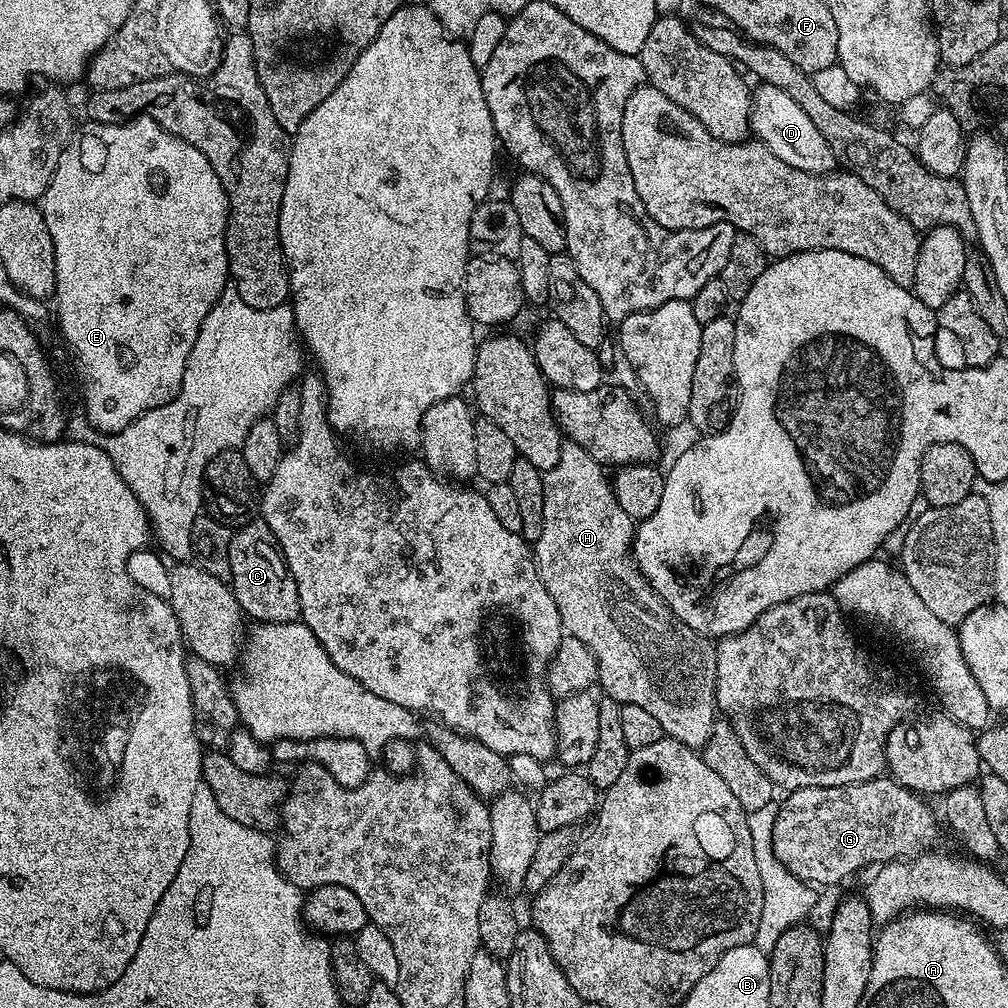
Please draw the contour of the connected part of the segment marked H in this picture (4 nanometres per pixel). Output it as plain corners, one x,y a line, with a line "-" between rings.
564,446
560,450
560,460
558,463
551,468
549,472
544,473
544,505
542,506
542,514
544,515
544,525
540,531
540,536
534,542
534,555
536,557
536,568
540,572
542,582
546,586
546,590
550,590
550,598
554,598
554,602
558,606
558,614
560,615
560,621
564,623
564,630
567,635
578,638
578,642
586,642
586,646
596,655
596,666
598,669
598,684
602,689
603,695
613,696
618,703
622,704
633,704
634,706
642,706
650,715
655,718
658,722
662,722
662,730
664,731
665,737
682,742
686,746
700,750
703,749
705,742
710,738
713,728
718,723
718,709
716,707
716,644
713,643
709,637
703,636
702,633
694,631
690,626
686,626
686,622
682,622
682,618
678,618
678,614
674,614
674,610
670,610
670,606
657,592
655,592
650,586
650,582
646,577
640,573
639,566
636,565
636,557
632,554
632,541
634,539
634,522
626,514
626,510
622,510
622,506
618,506
618,498
612,492
612,486
610,483
609,473
604,473
605,465
601,463
595,456
591,456
585,448
577,448
575,446

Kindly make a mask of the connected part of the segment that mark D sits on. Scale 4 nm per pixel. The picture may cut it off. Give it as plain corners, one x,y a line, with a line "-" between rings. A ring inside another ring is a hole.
762,82
756,87
753,91
749,129
757,141
794,169
820,175
831,173
837,167
836,155
826,142
825,135
807,117
806,112
794,102
794,98
790,98
784,90
779,90
773,84

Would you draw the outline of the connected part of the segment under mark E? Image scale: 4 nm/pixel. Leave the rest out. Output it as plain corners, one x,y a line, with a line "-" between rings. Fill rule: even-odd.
141,114
122,124
88,122
85,125
81,132
79,129
73,135
62,150
62,158
58,158
58,166
54,166
54,174
42,197
42,211
46,218
46,226
50,230
50,238
54,242
54,316
60,319
60,332
76,355
76,368
80,371
80,388
84,391
83,415
98,431
107,434
122,431
142,414
170,402
180,393
186,358
190,358
190,350
194,350
194,338
198,338
198,330
206,314
210,314
210,310
230,284
228,255
224,245
228,225
228,199
222,190
218,174
214,174
214,166
206,162
206,154
202,154
202,150
190,146
182,138
170,134
149,116

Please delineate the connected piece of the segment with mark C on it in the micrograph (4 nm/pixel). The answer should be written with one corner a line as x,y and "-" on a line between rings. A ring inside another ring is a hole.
253,518
241,523
233,531
230,542
230,574
232,575
230,581
232,593
245,617
254,616
255,621
264,624
288,624
299,617
300,595
296,580
290,574
288,563
284,560
284,553
280,551
280,545
276,542
276,536
263,519

